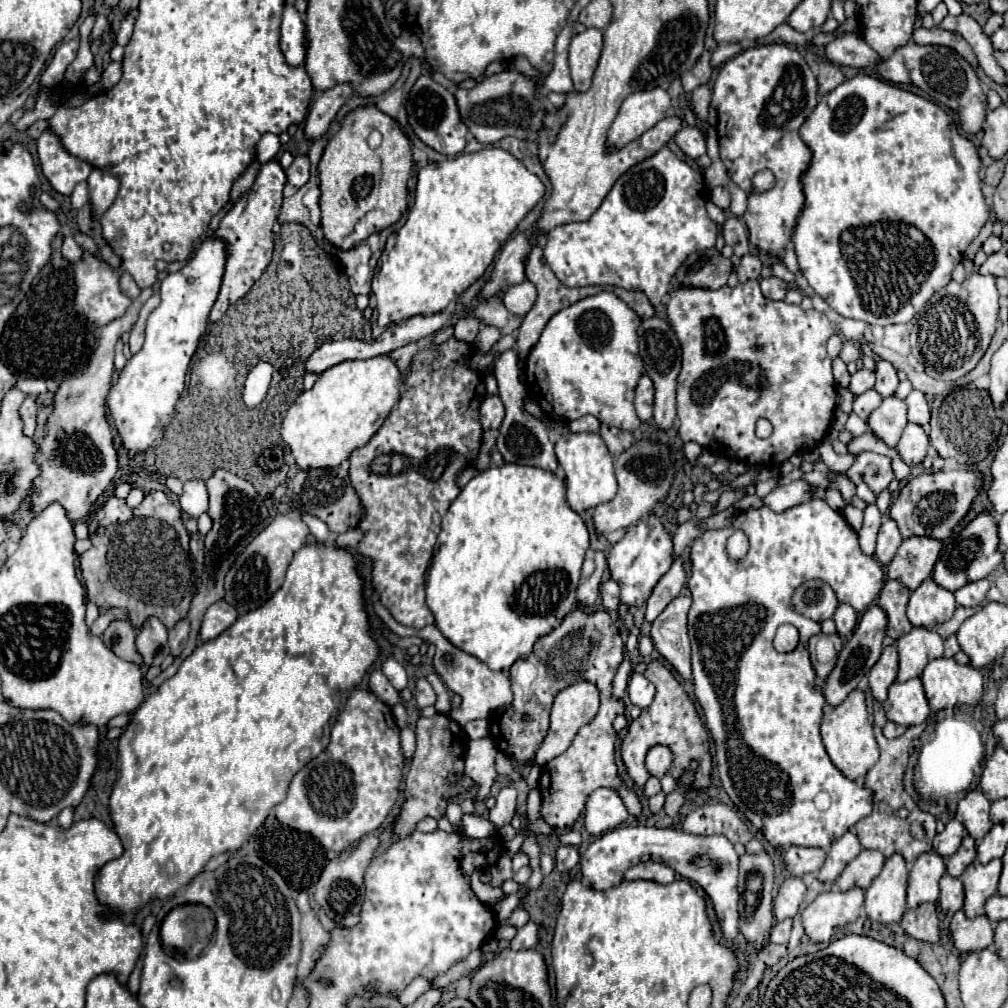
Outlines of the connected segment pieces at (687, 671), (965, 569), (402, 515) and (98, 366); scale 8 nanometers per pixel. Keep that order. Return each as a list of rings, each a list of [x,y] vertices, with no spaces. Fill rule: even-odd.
[[[688,594],[674,598],[652,622],[650,630],[650,638],[658,654],[666,658],[684,680],[692,678],[690,640],[686,630],[686,614],[690,610],[690,604],[692,598]]]
[[[982,512],[980,516],[976,516],[960,534],[956,540],[948,542],[934,566],[934,574],[932,578],[936,580],[936,584],[940,584],[942,588],[948,588],[950,592],[956,592],[958,588],[962,588],[964,584],[976,582],[986,578],[1000,562],[1002,562],[1002,552],[1000,552],[1000,538],[998,538],[998,524],[994,522],[990,512]]]
[[[454,338],[444,344],[430,346],[428,350],[414,356],[400,402],[384,420],[380,430],[372,436],[372,440],[350,454],[350,484],[358,494],[360,506],[364,510],[364,518],[358,524],[364,534],[358,542],[358,552],[372,560],[372,584],[380,594],[382,604],[390,610],[392,618],[398,624],[416,630],[434,624],[434,616],[424,602],[424,576],[432,560],[436,538],[440,534],[440,520],[460,494],[456,476],[474,464],[482,442],[478,410],[486,398],[486,386],[482,374],[468,366],[468,356],[470,346]]]
[[[144,288],[142,294],[132,302],[122,318],[112,320],[100,330],[98,344],[92,352],[88,368],[80,376],[66,378],[54,394],[54,410],[44,424],[40,440],[36,440],[36,464],[40,464],[40,476],[32,480],[30,510],[34,514],[42,512],[48,504],[60,502],[66,516],[76,522],[84,518],[96,498],[112,482],[118,470],[118,458],[112,444],[112,432],[106,422],[106,394],[112,386],[114,368],[114,346],[124,332],[130,332],[142,304],[154,294],[154,288]]]

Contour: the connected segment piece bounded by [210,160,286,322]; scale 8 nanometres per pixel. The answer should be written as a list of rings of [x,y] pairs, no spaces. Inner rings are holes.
[[[276,160],[262,164],[252,190],[248,190],[244,194],[244,198],[238,204],[234,204],[234,208],[222,218],[218,230],[214,232],[214,236],[224,240],[224,244],[226,244],[226,266],[224,266],[224,278],[222,278],[222,286],[220,286],[216,304],[210,312],[212,322],[218,322],[224,316],[224,312],[228,310],[228,306],[232,306],[236,300],[240,300],[250,290],[250,286],[262,276],[266,266],[270,264],[272,250],[274,250],[272,226],[280,212],[284,184],[286,184],[286,174]]]

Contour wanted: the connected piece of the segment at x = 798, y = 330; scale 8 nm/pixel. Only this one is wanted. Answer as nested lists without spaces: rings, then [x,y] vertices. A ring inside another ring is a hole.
[[[748,280],[746,284],[738,284],[736,288],[720,288],[720,290],[702,290],[702,288],[672,288],[670,292],[670,302],[668,302],[668,320],[680,340],[682,346],[682,370],[678,376],[678,386],[676,386],[676,410],[678,410],[678,436],[682,442],[698,442],[704,450],[710,450],[716,456],[722,458],[736,458],[736,462],[746,462],[750,466],[760,466],[760,468],[776,468],[782,464],[782,460],[788,460],[792,454],[804,454],[814,450],[824,436],[830,432],[832,416],[836,410],[836,382],[832,376],[832,360],[826,354],[826,342],[834,334],[832,324],[828,318],[818,312],[818,310],[802,310],[800,306],[786,304],[786,302],[774,302],[762,296],[758,280]],[[758,418],[768,418],[774,424],[774,432],[770,438],[760,440],[754,434],[754,424]]]

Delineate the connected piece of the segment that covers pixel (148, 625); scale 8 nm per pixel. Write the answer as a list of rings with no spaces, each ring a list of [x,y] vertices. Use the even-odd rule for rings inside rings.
[[[150,616],[136,636],[136,648],[146,666],[160,666],[160,662],[170,654],[168,628],[156,616]]]

